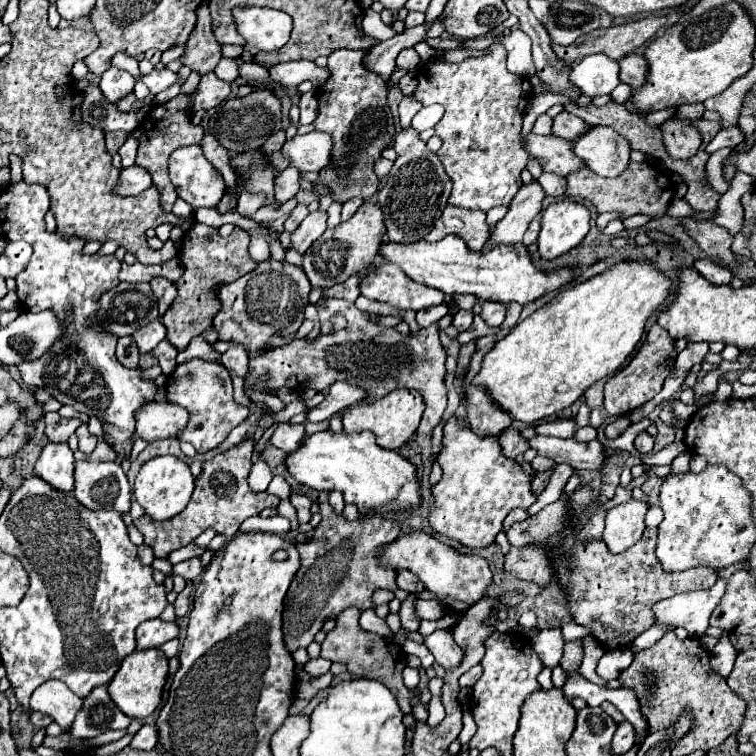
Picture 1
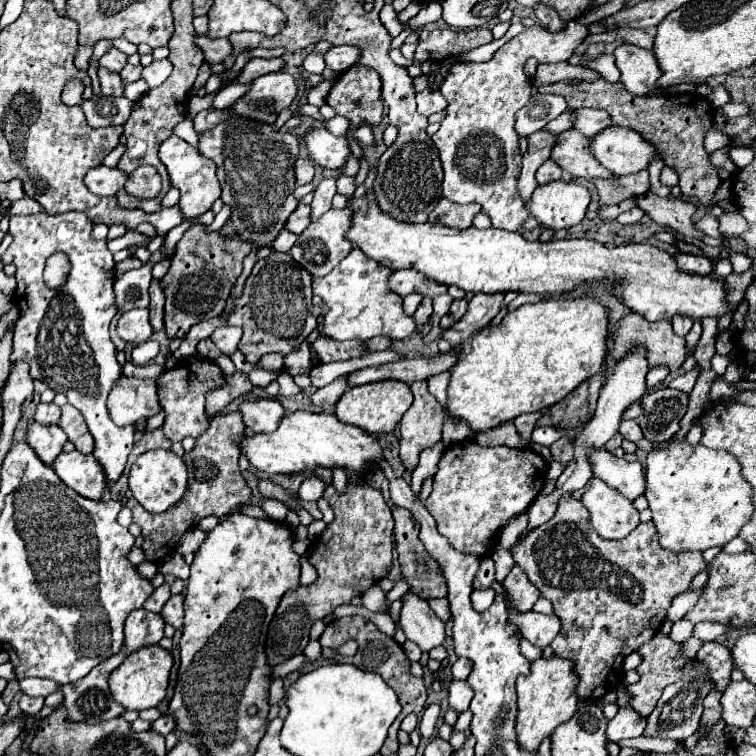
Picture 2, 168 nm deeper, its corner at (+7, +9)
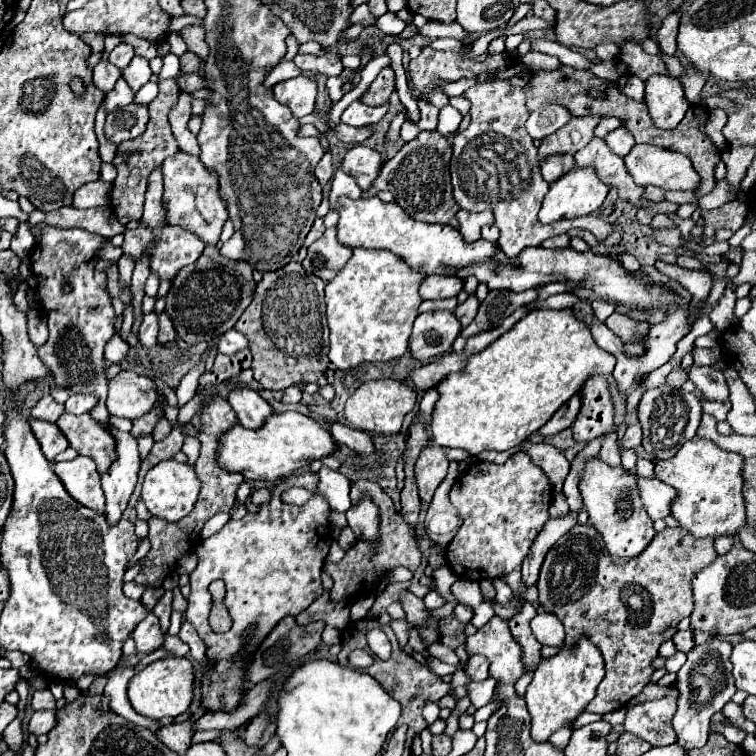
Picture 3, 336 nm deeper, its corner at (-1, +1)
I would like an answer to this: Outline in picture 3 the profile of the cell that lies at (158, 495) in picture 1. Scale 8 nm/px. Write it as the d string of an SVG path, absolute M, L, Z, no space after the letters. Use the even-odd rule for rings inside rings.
M162 460L152 470L148 470L142 484L142 500L152 516L164 518L168 522L178 522L184 518L196 504L196 496L200 490L200 480L190 464L180 464L176 460Z

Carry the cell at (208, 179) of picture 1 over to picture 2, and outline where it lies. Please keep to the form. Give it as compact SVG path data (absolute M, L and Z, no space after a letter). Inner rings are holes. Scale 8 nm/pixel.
M170 136L168 140L160 144L160 160L168 170L172 186L180 190L180 210L182 210L184 220L194 222L204 212L208 212L212 204L220 198L222 190L216 178L216 164L210 158L200 156L200 152L194 146L190 146L188 142L180 140L178 136Z

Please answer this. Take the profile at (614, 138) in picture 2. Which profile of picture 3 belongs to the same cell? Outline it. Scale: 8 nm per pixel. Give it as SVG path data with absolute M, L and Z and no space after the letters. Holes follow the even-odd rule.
M636 144L624 156L624 164L640 186L654 184L664 190L696 190L700 180L684 154L654 144Z

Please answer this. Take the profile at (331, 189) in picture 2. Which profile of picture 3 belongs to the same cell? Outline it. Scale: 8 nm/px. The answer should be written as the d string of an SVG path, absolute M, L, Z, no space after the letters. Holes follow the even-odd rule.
M338 170L334 174L334 180L332 180L332 192L330 192L330 208L336 206L338 198L346 196L346 198L360 198L362 190L360 186L356 184L356 180L348 174L344 174L342 170Z

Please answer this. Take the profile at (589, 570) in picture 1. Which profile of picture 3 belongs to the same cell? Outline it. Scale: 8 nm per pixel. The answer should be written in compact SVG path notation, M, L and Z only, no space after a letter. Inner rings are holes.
M590 522L576 524L548 550L538 576L540 606L544 606L546 612L556 614L564 624L566 648L572 642L580 642L580 632L582 632L590 642L598 646L606 662L606 676L602 678L596 696L586 706L586 712L606 714L616 708L622 708L632 696L636 696L646 686L650 674L654 672L650 662L658 656L660 644L676 634L678 622L682 618L692 614L694 574L706 568L710 562L714 562L716 556L718 554L714 552L712 538L692 538L686 530L680 528L664 528L662 532L656 532L646 550L636 558L610 556L600 534L594 530Z

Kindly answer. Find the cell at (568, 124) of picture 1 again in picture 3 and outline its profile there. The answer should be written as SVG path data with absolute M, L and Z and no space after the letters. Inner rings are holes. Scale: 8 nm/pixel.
M618 126L616 130L608 132L608 134L604 136L604 140L606 140L606 144L608 144L618 156L628 154L628 150L634 146L634 138L632 138L632 134L628 134L628 130L626 130L624 126Z

